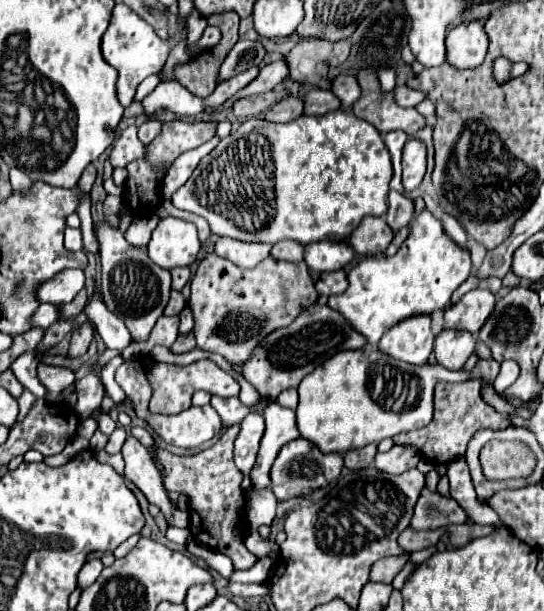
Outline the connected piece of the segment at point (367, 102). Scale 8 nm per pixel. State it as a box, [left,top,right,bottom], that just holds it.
[353,68,425,136]

